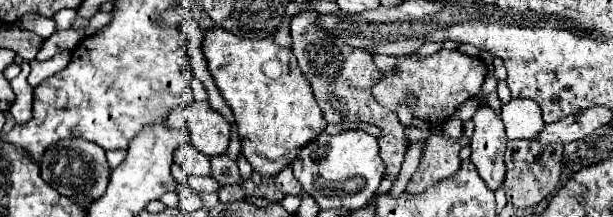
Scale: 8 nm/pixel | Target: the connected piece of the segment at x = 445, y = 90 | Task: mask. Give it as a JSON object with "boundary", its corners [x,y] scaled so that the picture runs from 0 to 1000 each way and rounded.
{"boundary":[[[716,230],[713,249],[690,276],[680,276],[677,258],[654,258],[648,267],[644,313],[638,332],[628,332],[625,359],[608,396],[608,452],[615,461],[615,479],[644,516],[651,479],[661,479],[667,433],[677,433],[680,488],[674,507],[674,535],[716,581],[742,525],[749,479],[775,452],[785,424],[791,350],[794,304],[785,267],[768,267],[746,230]]]}

